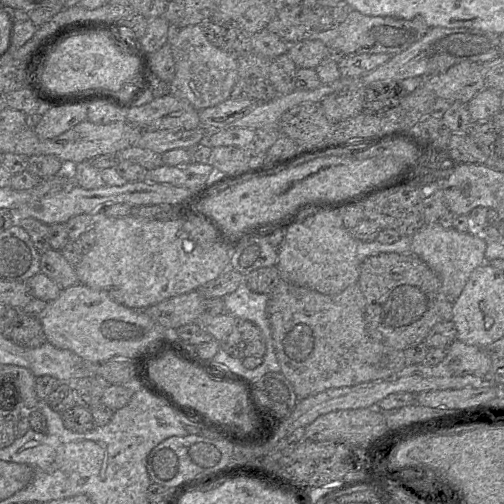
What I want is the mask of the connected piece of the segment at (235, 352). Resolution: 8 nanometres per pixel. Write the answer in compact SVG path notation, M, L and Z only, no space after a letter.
M238 320L231 333L220 342L220 348L233 358L263 357L265 339L254 323Z

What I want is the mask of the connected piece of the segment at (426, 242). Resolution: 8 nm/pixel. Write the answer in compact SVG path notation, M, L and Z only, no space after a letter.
M426 223L411 236L411 253L425 261L439 276L444 292L453 300L460 296L471 273L486 262L487 240L479 232L461 233L437 223Z

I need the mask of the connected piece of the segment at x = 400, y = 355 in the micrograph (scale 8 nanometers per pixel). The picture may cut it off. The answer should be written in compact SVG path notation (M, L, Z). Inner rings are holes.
M280 280L269 294L266 315L274 341L274 349L281 373L294 387L299 399L331 388L355 386L389 377L404 367L404 352L374 340L366 330L366 299L358 283L336 295L326 295L315 290Z

